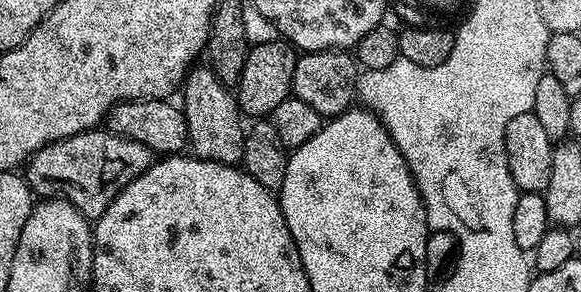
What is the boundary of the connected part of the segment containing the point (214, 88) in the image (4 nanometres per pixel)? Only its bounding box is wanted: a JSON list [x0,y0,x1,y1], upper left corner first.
[183,65,246,163]

